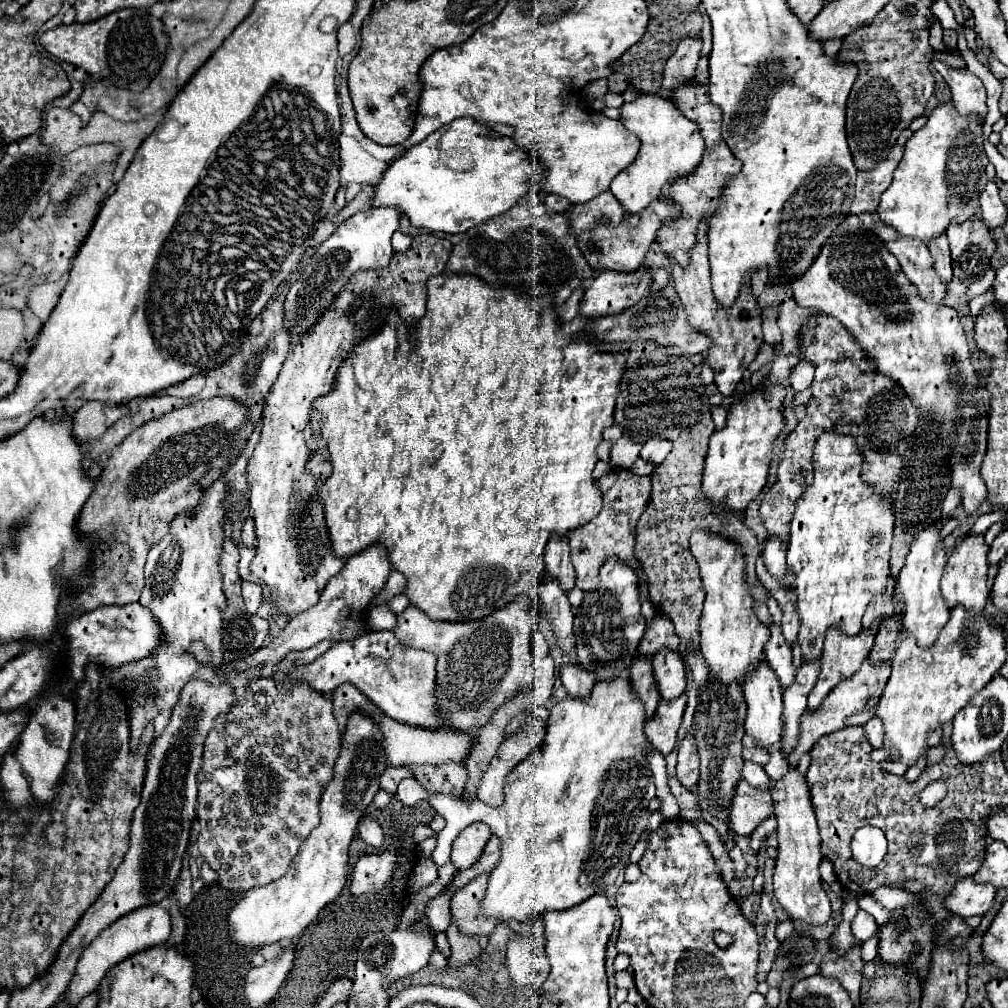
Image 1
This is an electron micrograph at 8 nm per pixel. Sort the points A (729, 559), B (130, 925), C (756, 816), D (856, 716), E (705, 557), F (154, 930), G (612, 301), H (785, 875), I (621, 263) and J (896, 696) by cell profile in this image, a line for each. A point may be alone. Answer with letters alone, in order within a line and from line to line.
A E
B F
C
D
G
H
I
J

